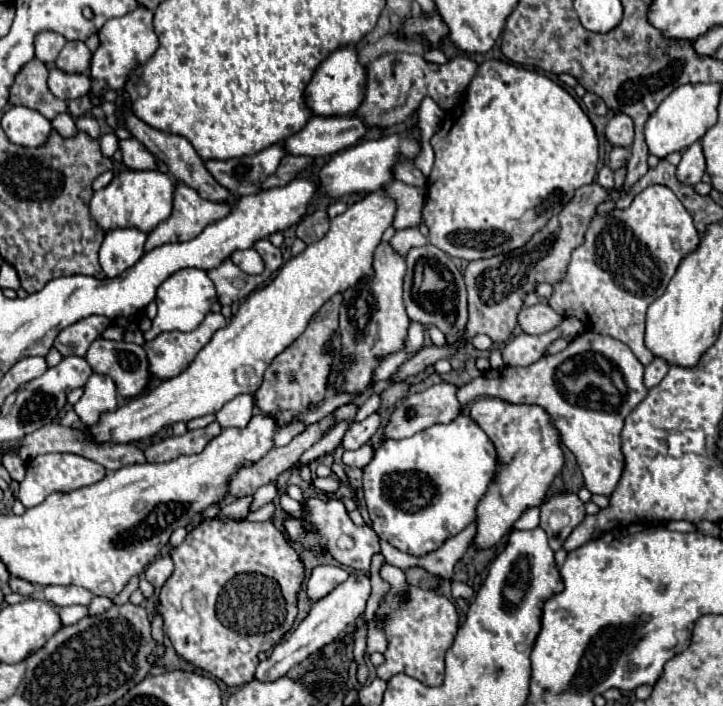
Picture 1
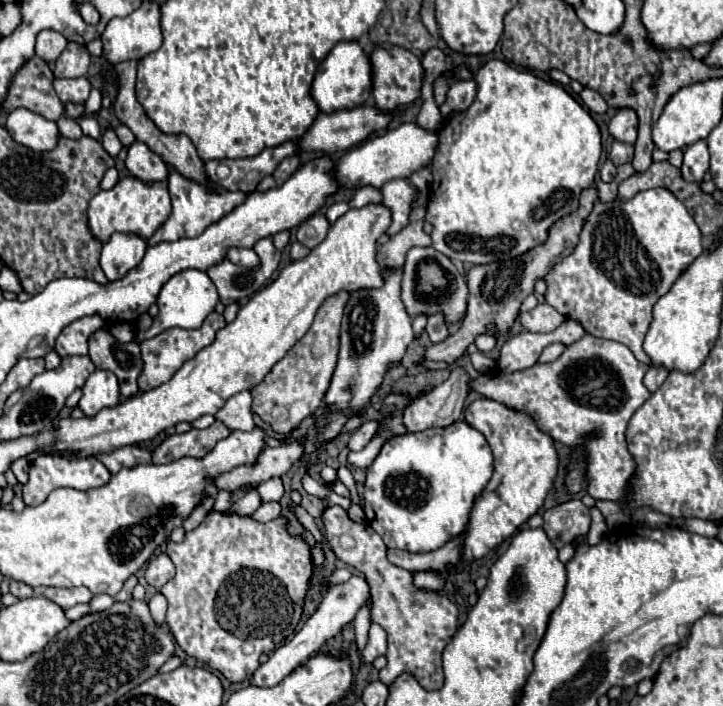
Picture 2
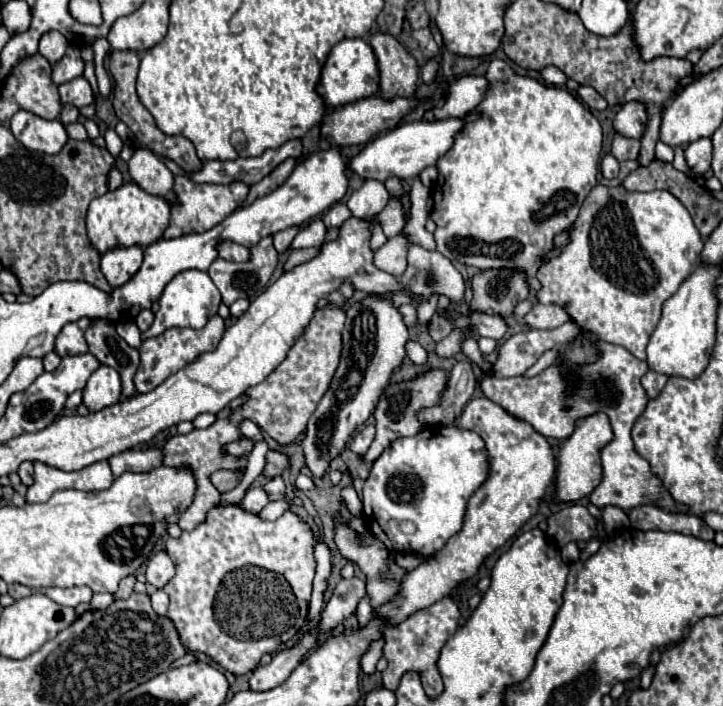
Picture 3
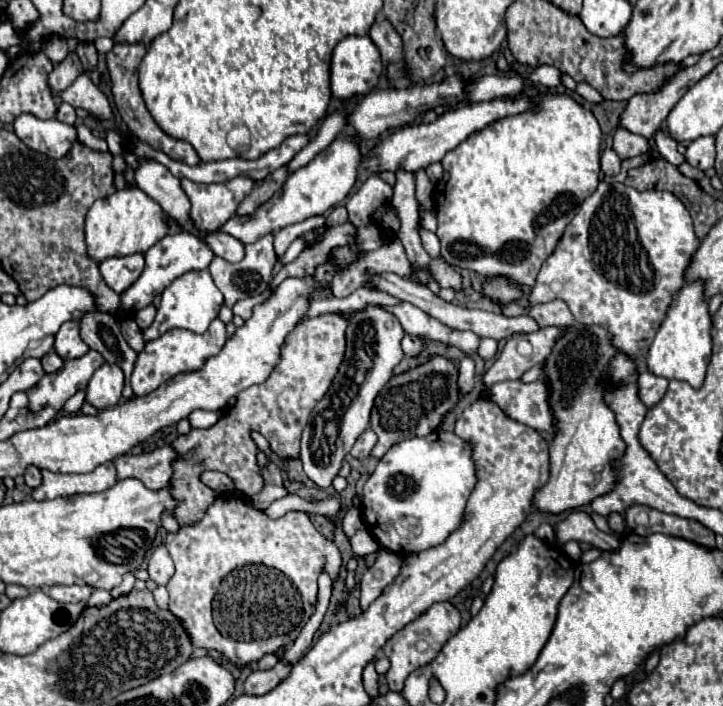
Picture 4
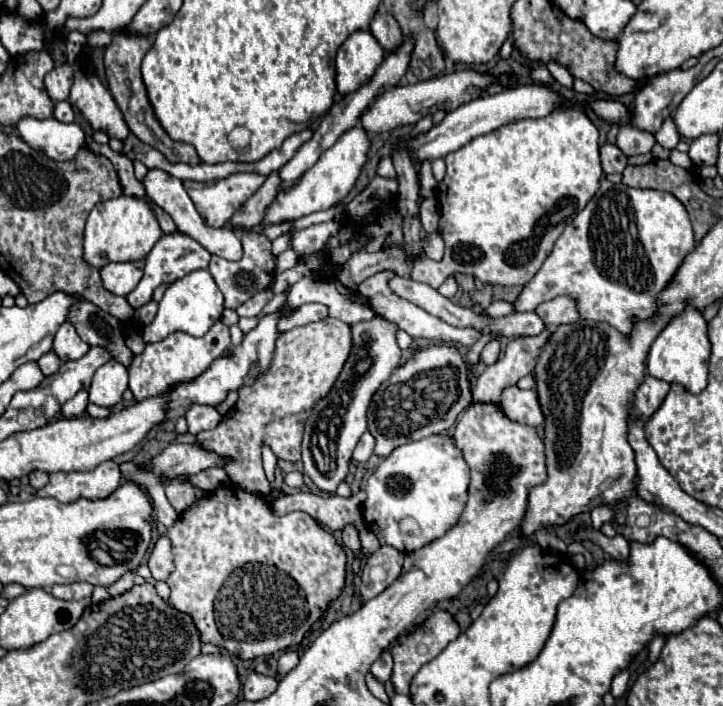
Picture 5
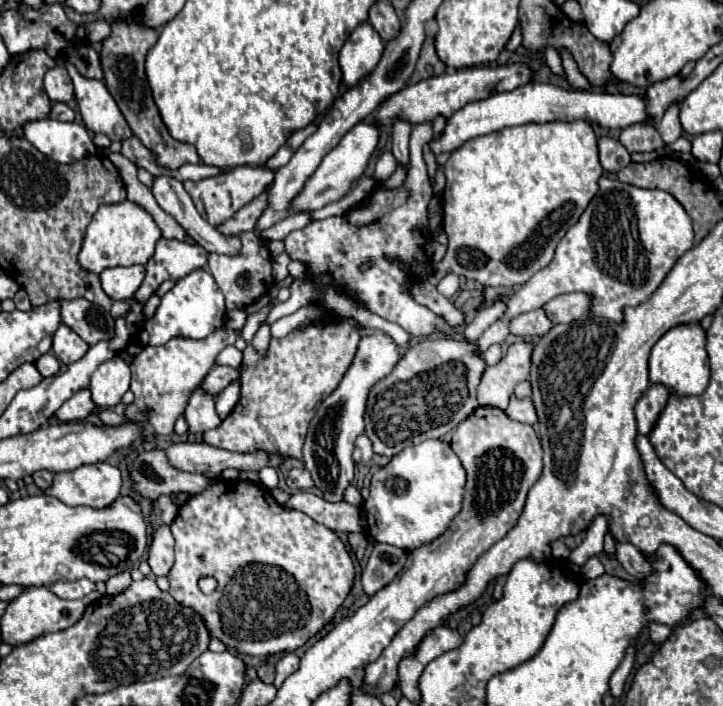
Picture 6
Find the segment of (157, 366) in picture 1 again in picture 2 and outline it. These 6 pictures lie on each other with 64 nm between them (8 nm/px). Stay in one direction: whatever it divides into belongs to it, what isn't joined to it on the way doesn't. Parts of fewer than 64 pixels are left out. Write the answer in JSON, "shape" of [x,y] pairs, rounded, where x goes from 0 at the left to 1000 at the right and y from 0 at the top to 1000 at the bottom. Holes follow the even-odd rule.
{"shape":[[[293,442],[285,456],[279,459],[279,465],[274,467],[254,467],[254,465],[235,465],[227,467],[224,473],[194,484],[194,496],[196,496],[196,510],[199,510],[199,521],[196,530],[191,533],[191,547],[196,555],[216,550],[219,544],[227,544],[230,538],[235,538],[241,533],[241,527],[252,518],[252,513],[268,507],[268,501],[274,501],[274,496],[290,490],[299,479],[299,470],[307,467],[313,462],[310,448],[302,442]]]}

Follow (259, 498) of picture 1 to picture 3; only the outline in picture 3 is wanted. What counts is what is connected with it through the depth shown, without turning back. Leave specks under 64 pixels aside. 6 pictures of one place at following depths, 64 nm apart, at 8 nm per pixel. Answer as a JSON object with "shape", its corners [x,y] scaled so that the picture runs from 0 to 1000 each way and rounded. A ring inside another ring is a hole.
{"shape":[[[382,674],[379,680],[373,680],[368,688],[368,697],[371,697],[371,703],[373,703],[373,708],[387,708],[387,705],[393,705],[394,701],[394,684],[387,674]]]}

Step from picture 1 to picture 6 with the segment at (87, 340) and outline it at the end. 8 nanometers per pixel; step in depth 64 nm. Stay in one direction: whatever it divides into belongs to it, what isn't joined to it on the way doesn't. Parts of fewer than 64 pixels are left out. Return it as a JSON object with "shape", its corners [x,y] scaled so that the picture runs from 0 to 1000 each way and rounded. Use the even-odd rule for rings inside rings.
{"shape":[[[83,459],[83,465],[75,473],[75,484],[72,484],[72,496],[75,504],[86,513],[86,516],[100,516],[108,513],[119,499],[122,499],[122,487],[102,470],[97,467],[91,459]]]}

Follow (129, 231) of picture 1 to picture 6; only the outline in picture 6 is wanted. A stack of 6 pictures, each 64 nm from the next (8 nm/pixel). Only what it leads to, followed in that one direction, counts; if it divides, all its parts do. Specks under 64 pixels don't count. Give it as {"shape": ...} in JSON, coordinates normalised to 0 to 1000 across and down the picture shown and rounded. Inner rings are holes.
{"shape":[[[160,377],[152,382],[144,382],[138,388],[141,397],[141,411],[155,422],[155,425],[180,425],[188,411],[194,408],[196,397],[202,391],[199,377]]]}

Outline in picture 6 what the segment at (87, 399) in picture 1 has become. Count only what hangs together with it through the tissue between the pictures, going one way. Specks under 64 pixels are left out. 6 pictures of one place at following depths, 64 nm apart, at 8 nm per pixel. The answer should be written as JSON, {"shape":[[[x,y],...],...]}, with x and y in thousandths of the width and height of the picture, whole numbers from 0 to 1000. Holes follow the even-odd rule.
{"shape":[[[158,504],[149,513],[144,513],[130,530],[127,530],[127,567],[133,575],[155,578],[166,569],[172,555],[180,550],[180,513],[174,513],[169,504]]]}

